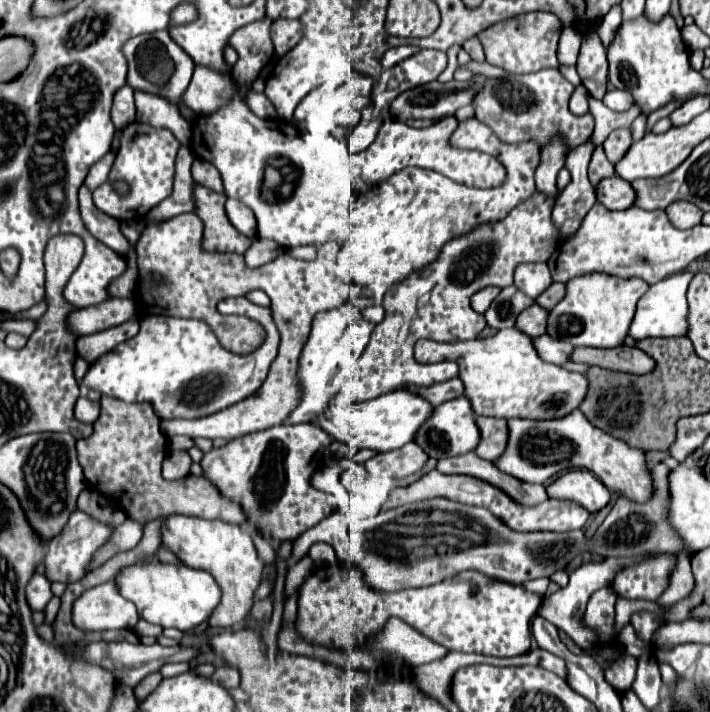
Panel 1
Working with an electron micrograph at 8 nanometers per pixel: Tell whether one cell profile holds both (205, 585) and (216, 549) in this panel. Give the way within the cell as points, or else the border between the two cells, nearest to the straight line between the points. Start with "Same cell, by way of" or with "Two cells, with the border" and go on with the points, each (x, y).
Two cells, with the border (181, 562), (188, 567), (207, 571), (221, 587), (222, 600), (219, 607), (216, 607), (211, 618), (207, 621)

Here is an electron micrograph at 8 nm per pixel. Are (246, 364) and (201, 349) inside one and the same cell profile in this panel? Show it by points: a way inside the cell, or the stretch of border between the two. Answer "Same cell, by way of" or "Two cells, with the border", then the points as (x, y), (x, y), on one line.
Same cell, by way of (223, 368)

